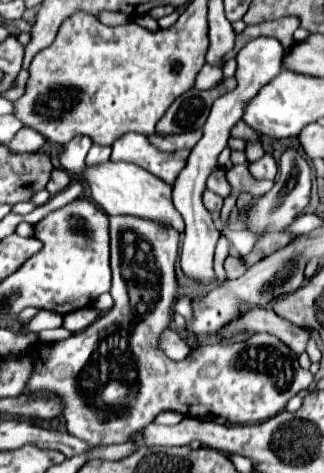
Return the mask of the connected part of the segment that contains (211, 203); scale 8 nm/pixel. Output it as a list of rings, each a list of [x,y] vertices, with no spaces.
[[[205,189],[205,193],[203,193],[203,203],[205,203],[205,207],[207,207],[211,213],[219,213],[221,207],[223,207],[223,199],[217,197],[217,195],[215,195],[213,191],[209,191],[209,189]]]

